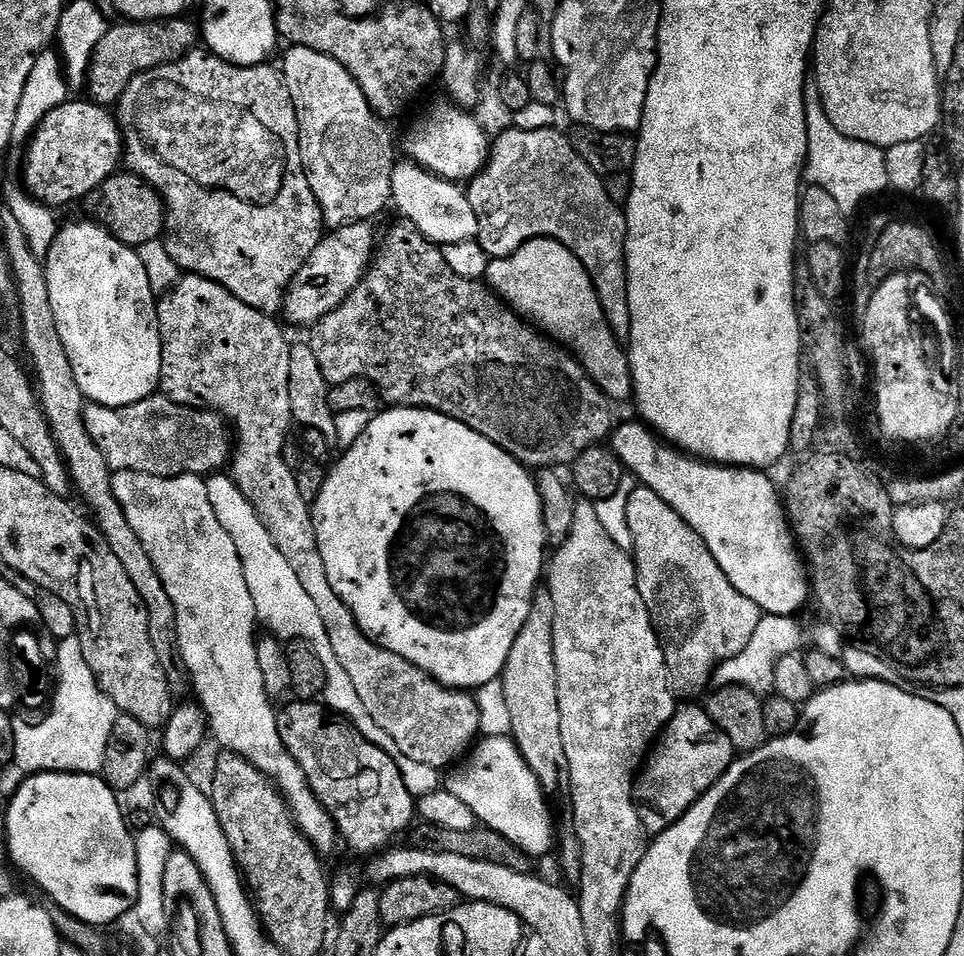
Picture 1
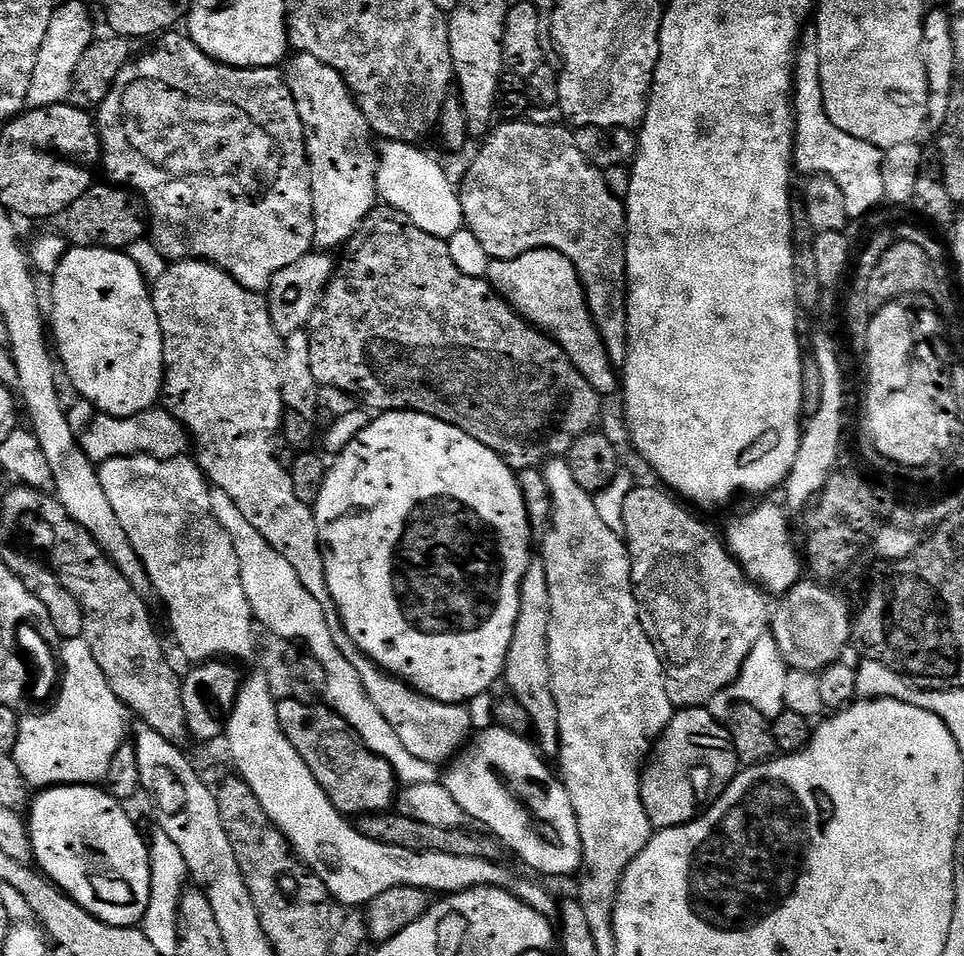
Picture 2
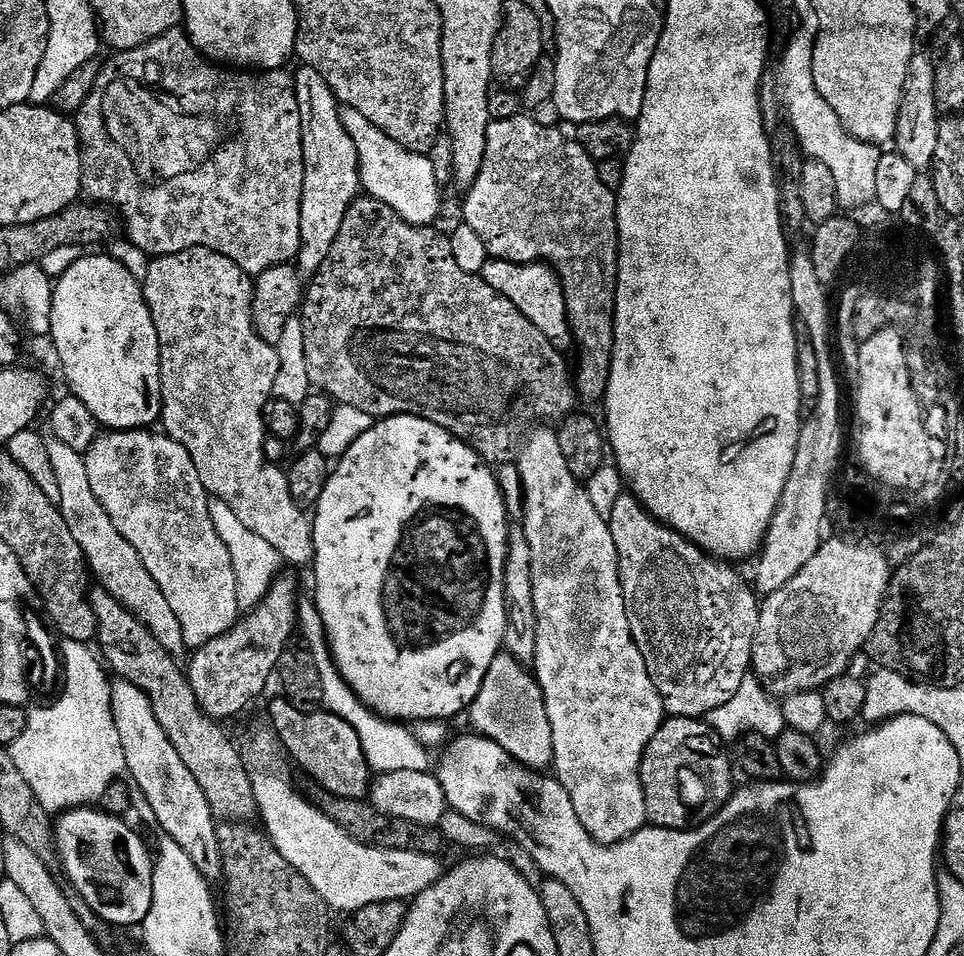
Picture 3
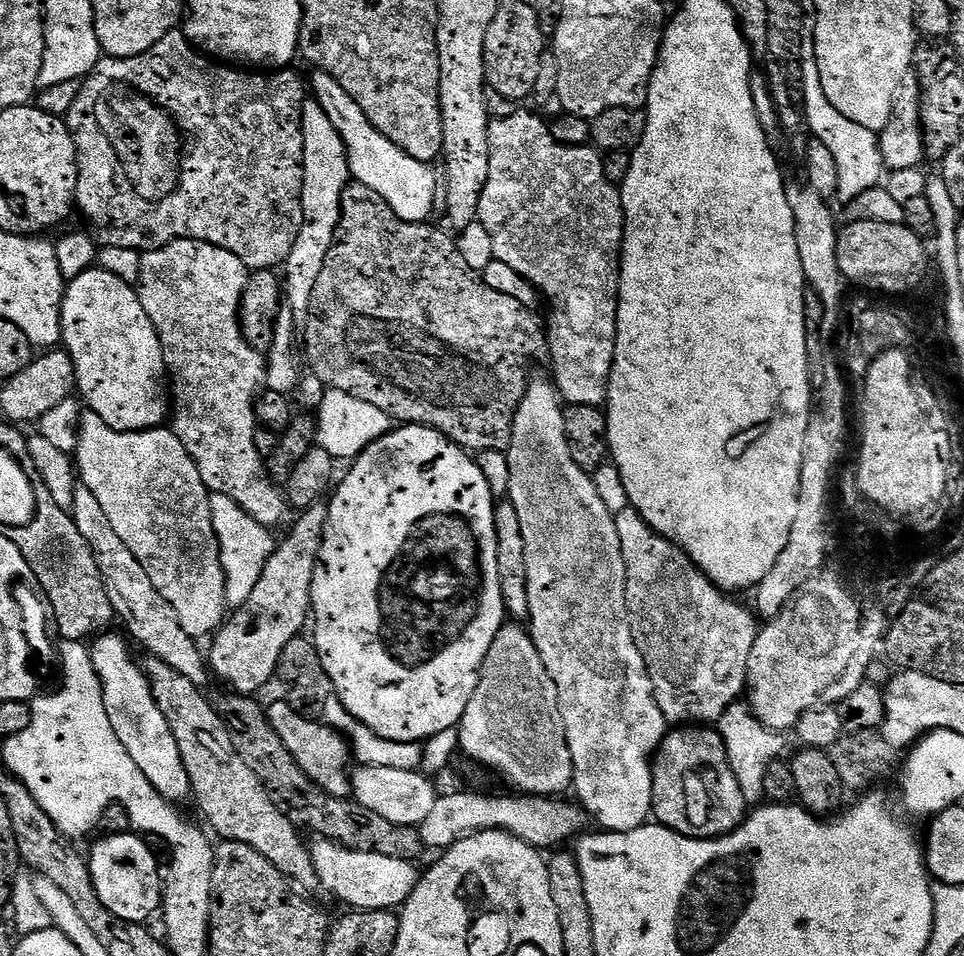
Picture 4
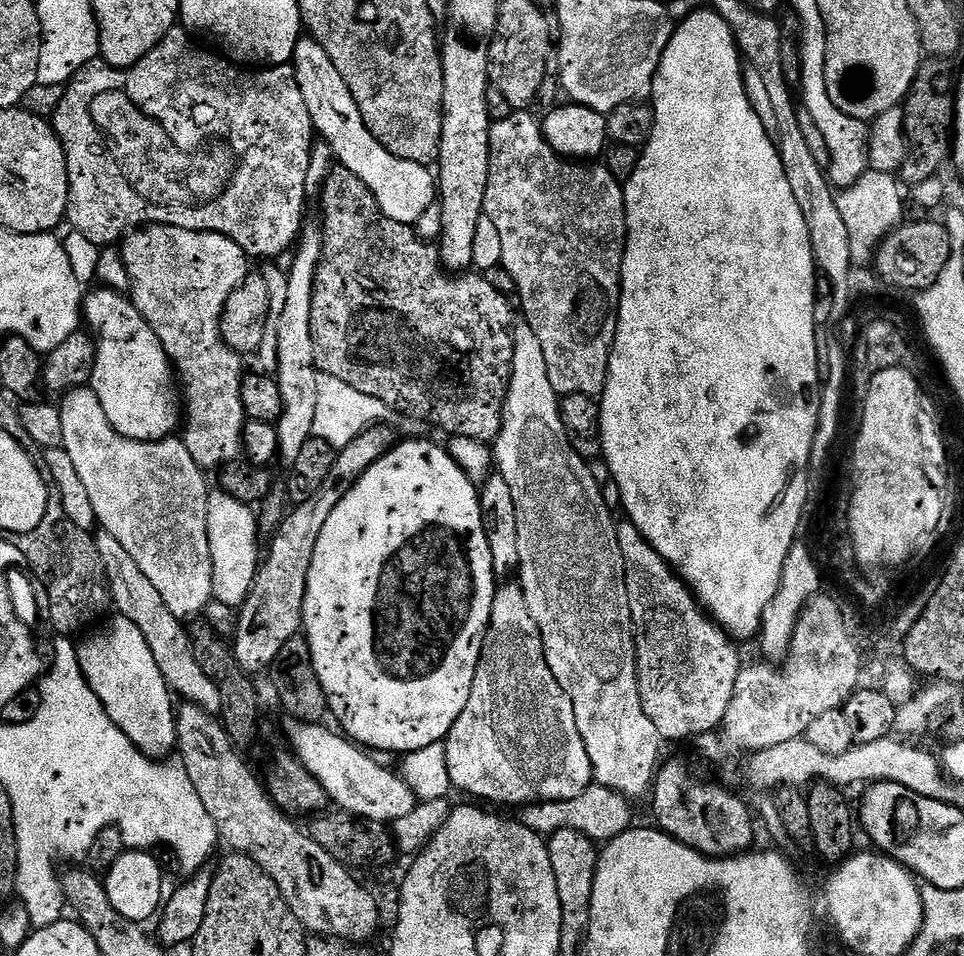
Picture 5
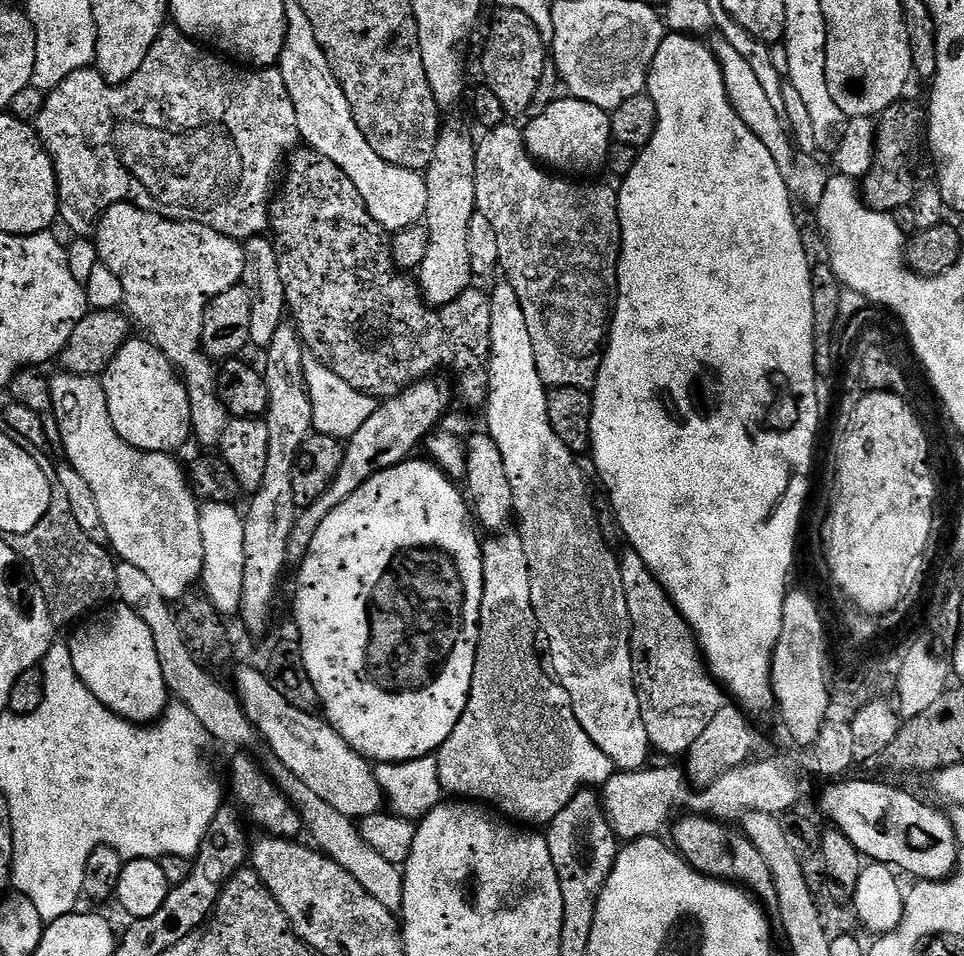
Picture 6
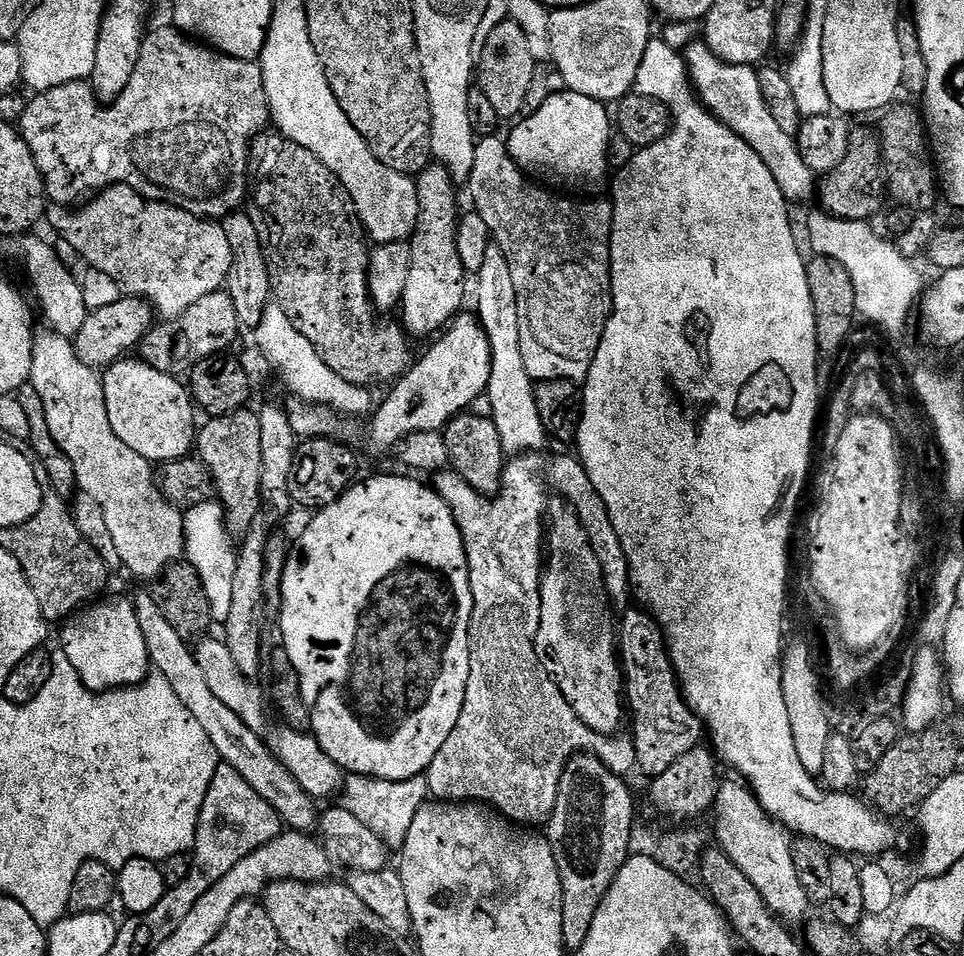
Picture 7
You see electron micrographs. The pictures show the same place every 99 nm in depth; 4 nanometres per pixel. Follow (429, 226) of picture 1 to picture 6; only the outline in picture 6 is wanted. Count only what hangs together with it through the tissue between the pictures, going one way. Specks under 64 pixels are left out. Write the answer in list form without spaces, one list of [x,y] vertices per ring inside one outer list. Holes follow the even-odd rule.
[[[289,3],[287,10],[288,38],[284,41],[278,67],[294,102],[303,143],[321,156],[330,158],[330,162],[339,166],[344,176],[354,182],[366,210],[385,232],[395,234],[411,224],[421,223],[428,201],[423,175],[388,164],[374,154],[362,130],[358,130],[354,122],[352,107],[346,102],[340,83],[325,71],[326,61],[315,45],[310,18],[306,18],[299,3]]]

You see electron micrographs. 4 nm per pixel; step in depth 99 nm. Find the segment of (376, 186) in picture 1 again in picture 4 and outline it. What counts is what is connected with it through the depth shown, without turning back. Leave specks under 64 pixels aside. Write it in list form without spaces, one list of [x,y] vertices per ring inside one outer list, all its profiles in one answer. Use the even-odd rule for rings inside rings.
[[[315,98],[305,99],[302,110],[302,126],[304,127],[304,177],[302,178],[302,194],[300,195],[300,215],[296,230],[296,240],[287,260],[282,265],[282,296],[286,306],[294,310],[297,325],[307,325],[310,314],[310,298],[314,298],[314,286],[318,286],[318,274],[322,274],[322,266],[330,254],[332,244],[336,241],[336,227],[340,221],[340,203],[344,187],[350,182],[348,171],[348,151],[342,138],[330,118],[326,118],[326,110]]]

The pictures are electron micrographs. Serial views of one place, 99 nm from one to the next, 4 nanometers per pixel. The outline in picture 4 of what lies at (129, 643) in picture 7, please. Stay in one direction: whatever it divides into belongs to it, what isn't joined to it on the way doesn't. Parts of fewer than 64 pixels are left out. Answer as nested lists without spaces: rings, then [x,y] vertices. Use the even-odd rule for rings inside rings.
[[[108,630],[97,635],[90,644],[94,670],[100,679],[106,702],[106,714],[110,714],[110,726],[114,726],[118,742],[126,746],[126,754],[134,758],[134,766],[138,766],[138,770],[146,774],[150,786],[158,790],[160,797],[169,802],[189,799],[192,791],[190,778],[186,774],[178,742],[174,742],[170,722],[166,722],[162,710],[158,710],[158,702],[154,702],[152,687],[143,667],[138,660],[136,664],[131,650],[128,649],[129,641],[121,636],[115,636],[112,630]]]

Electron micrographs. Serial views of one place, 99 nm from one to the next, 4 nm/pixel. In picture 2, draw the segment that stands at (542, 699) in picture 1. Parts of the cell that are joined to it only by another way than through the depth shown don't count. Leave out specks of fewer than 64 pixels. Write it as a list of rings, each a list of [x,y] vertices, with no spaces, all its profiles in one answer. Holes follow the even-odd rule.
[[[533,557],[532,561],[528,563],[528,569],[524,575],[524,581],[520,587],[520,605],[518,606],[518,622],[514,622],[514,638],[510,642],[510,650],[506,654],[506,662],[504,663],[504,675],[502,677],[503,683],[508,683],[511,699],[515,700],[517,704],[522,705],[526,710],[530,721],[531,731],[536,731],[534,735],[535,743],[538,745],[539,751],[543,753],[545,757],[556,758],[560,755],[560,731],[558,730],[558,706],[554,702],[554,690],[552,689],[552,679],[550,678],[550,650],[548,649],[548,639],[550,638],[550,582],[546,582],[546,566],[544,565],[541,557]]]

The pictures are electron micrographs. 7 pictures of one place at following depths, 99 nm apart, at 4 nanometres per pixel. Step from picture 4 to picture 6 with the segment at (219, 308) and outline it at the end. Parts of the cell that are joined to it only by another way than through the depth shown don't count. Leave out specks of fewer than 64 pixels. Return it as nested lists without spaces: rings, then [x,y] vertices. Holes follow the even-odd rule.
[[[115,204],[104,211],[104,215],[100,217],[100,223],[94,229],[94,237],[96,236],[96,252],[100,255],[99,263],[109,268],[121,280],[122,290],[124,291],[123,307],[126,309],[127,315],[133,321],[136,320],[145,328],[147,339],[155,344],[156,349],[162,353],[164,357],[171,362],[173,369],[182,377],[184,388],[188,392],[188,402],[190,404],[190,418],[192,419],[192,436],[200,444],[219,445],[220,435],[226,430],[230,413],[224,407],[224,401],[220,398],[220,390],[216,387],[216,378],[218,368],[215,363],[207,356],[202,347],[204,338],[204,315],[208,309],[208,303],[223,292],[229,292],[231,288],[237,287],[241,283],[240,280],[246,276],[246,248],[239,240],[232,240],[229,236],[218,234],[214,230],[210,230],[201,224],[191,224],[189,220],[167,220],[164,216],[159,216],[153,212],[147,212],[136,207],[135,204]]]

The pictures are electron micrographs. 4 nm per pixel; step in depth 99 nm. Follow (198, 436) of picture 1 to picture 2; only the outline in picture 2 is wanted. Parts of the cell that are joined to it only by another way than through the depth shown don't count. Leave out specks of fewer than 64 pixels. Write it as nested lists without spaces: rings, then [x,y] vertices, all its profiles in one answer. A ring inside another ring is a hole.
[[[83,398],[67,409],[70,430],[74,430],[74,438],[78,446],[90,458],[93,464],[105,464],[110,458],[119,456],[153,456],[159,460],[173,460],[185,455],[190,448],[190,437],[187,430],[163,406],[148,408],[133,416],[111,416]]]

